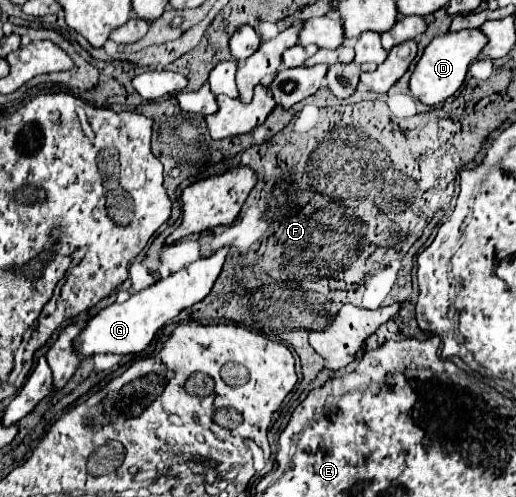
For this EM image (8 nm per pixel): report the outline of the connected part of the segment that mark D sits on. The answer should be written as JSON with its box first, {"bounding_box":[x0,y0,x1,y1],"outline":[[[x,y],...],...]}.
{"bounding_box":[410,29,486,105],"outline":[[[466,29],[456,33],[446,33],[442,37],[434,37],[430,45],[424,49],[416,69],[410,77],[410,93],[424,105],[444,103],[446,97],[452,97],[460,85],[464,83],[468,65],[478,57],[482,47],[486,45],[486,37],[480,29]]]}

